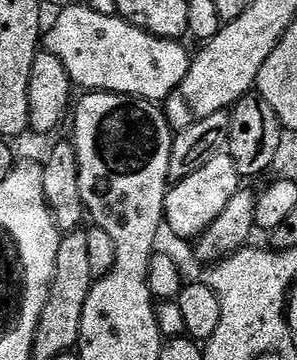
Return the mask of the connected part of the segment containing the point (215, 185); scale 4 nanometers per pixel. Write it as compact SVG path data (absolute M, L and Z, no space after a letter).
M223 154L212 158L196 174L188 174L188 178L177 181L166 193L166 214L164 217L165 227L170 227L170 232L174 236L179 236L182 240L193 241L224 214L224 206L232 202L232 198L240 190L240 177L232 158L228 154Z

